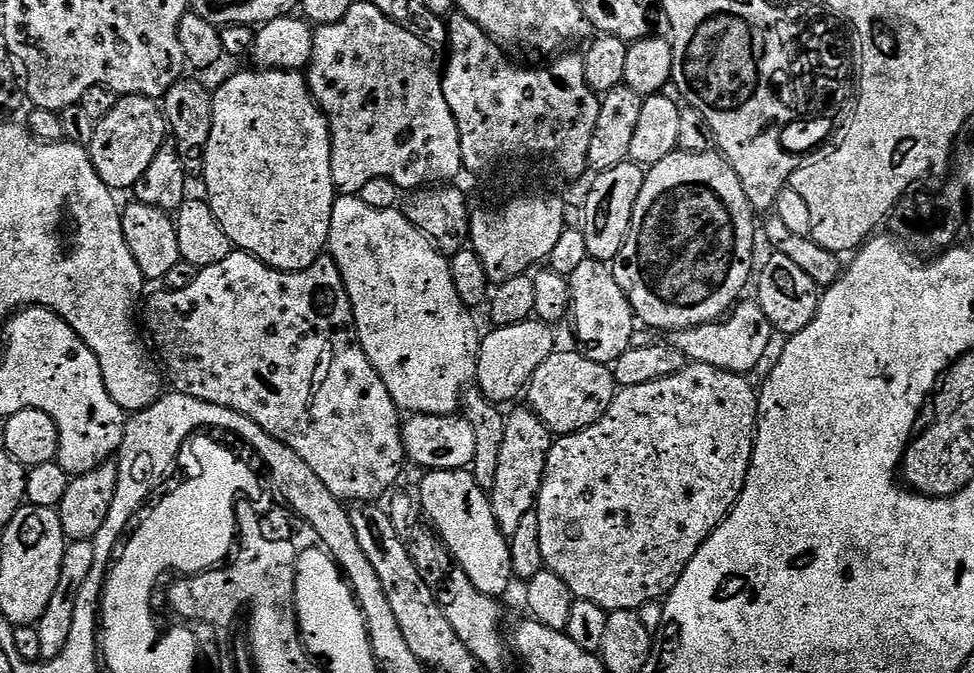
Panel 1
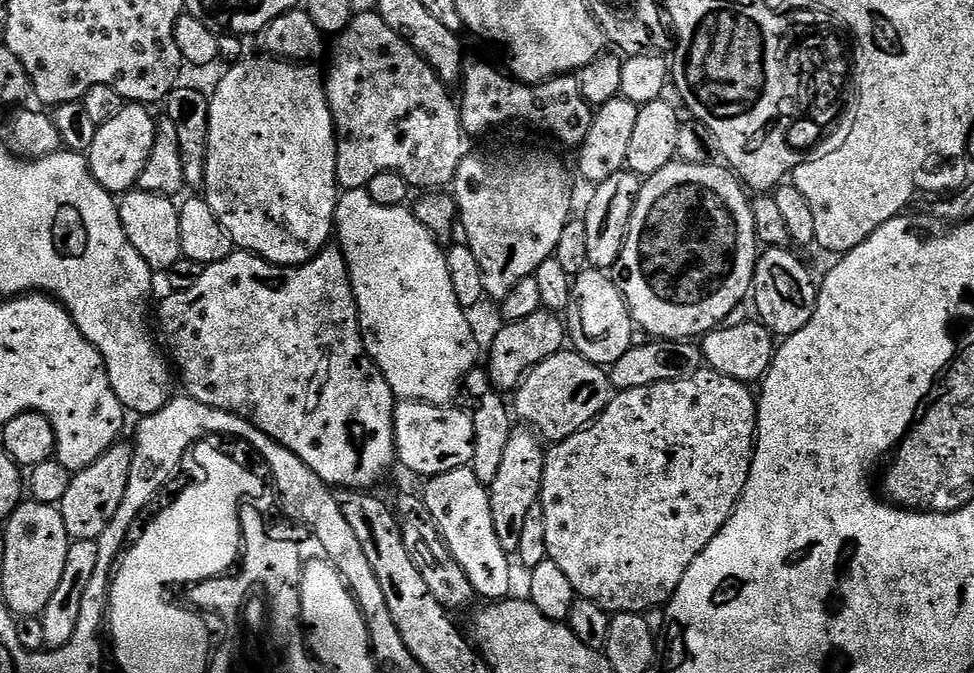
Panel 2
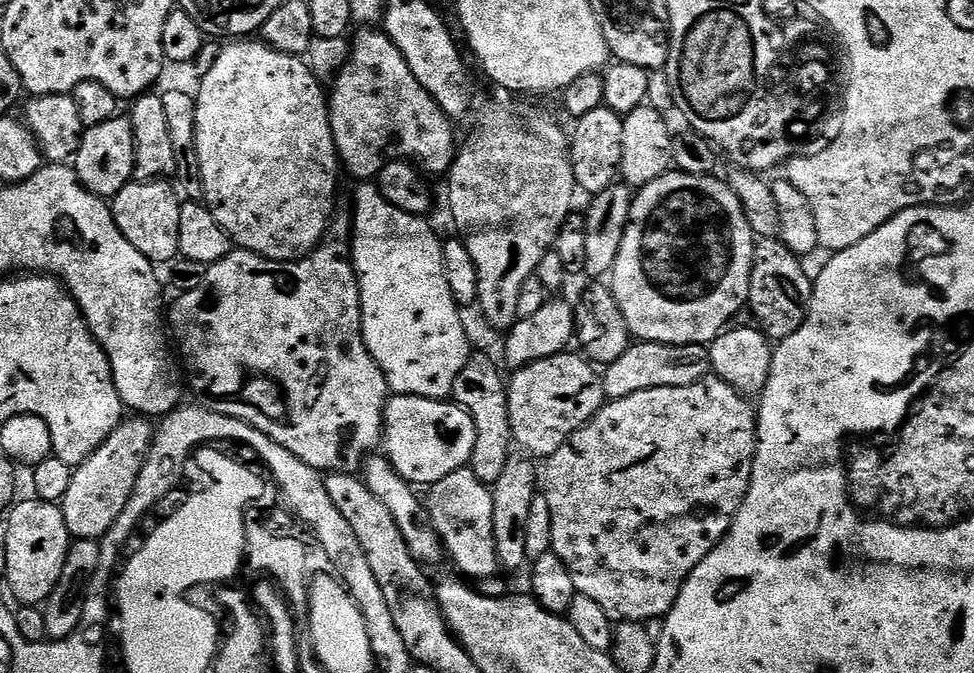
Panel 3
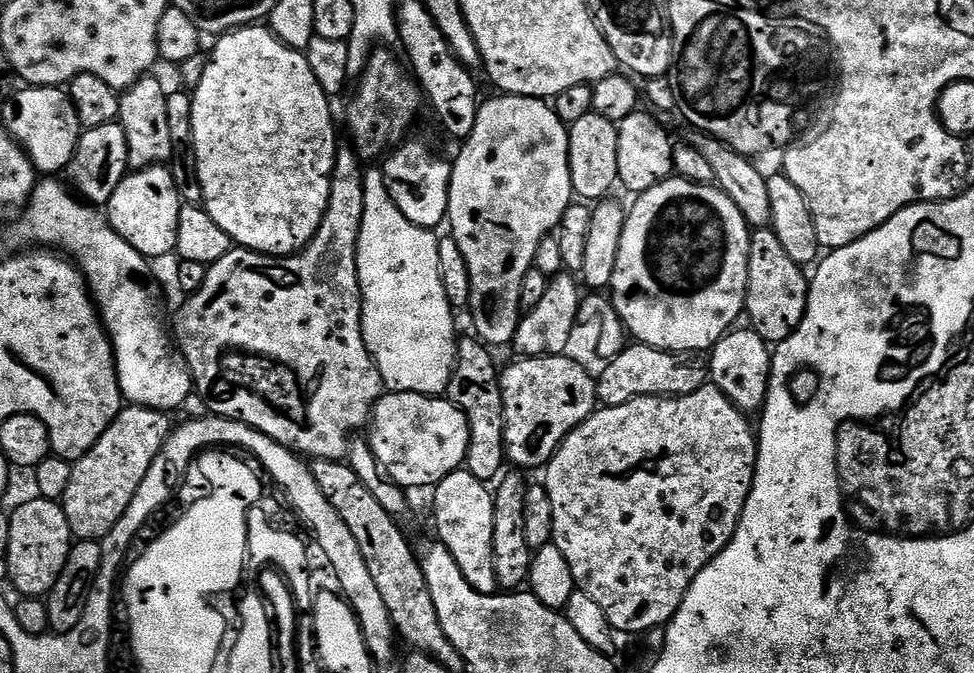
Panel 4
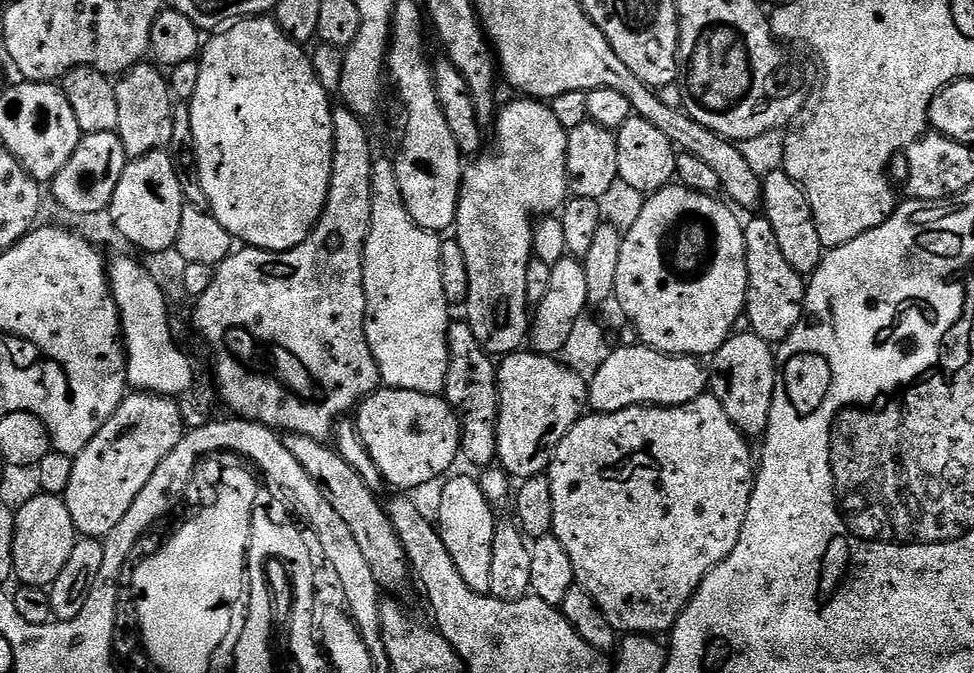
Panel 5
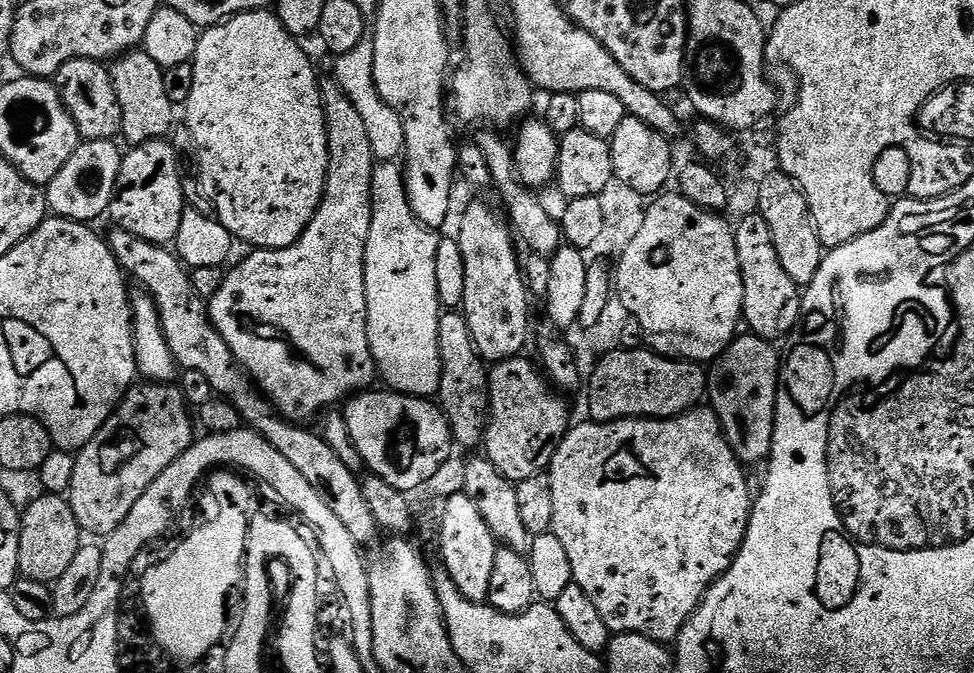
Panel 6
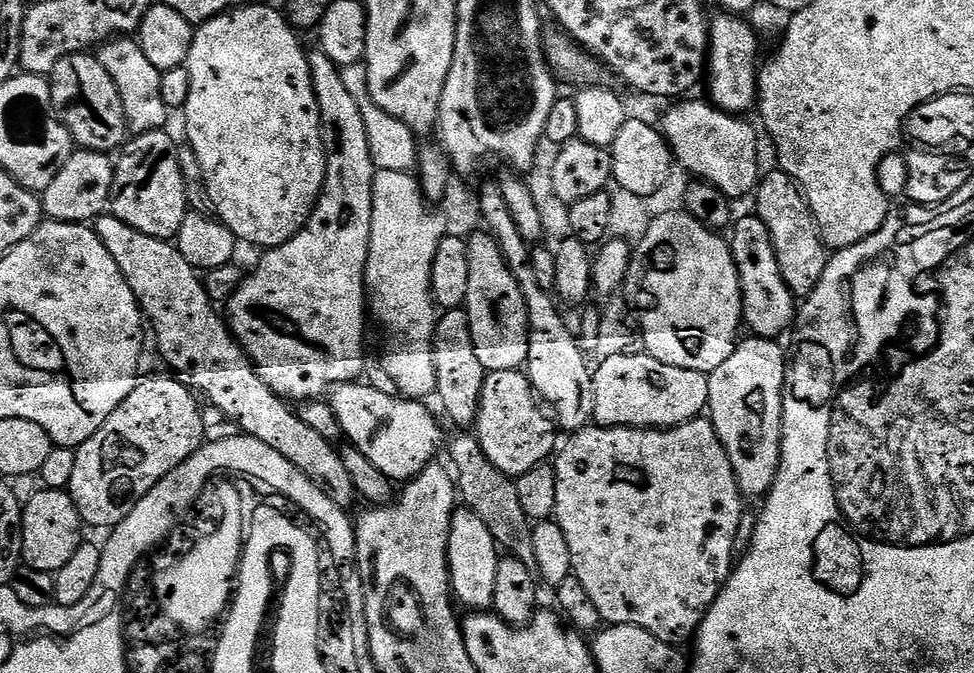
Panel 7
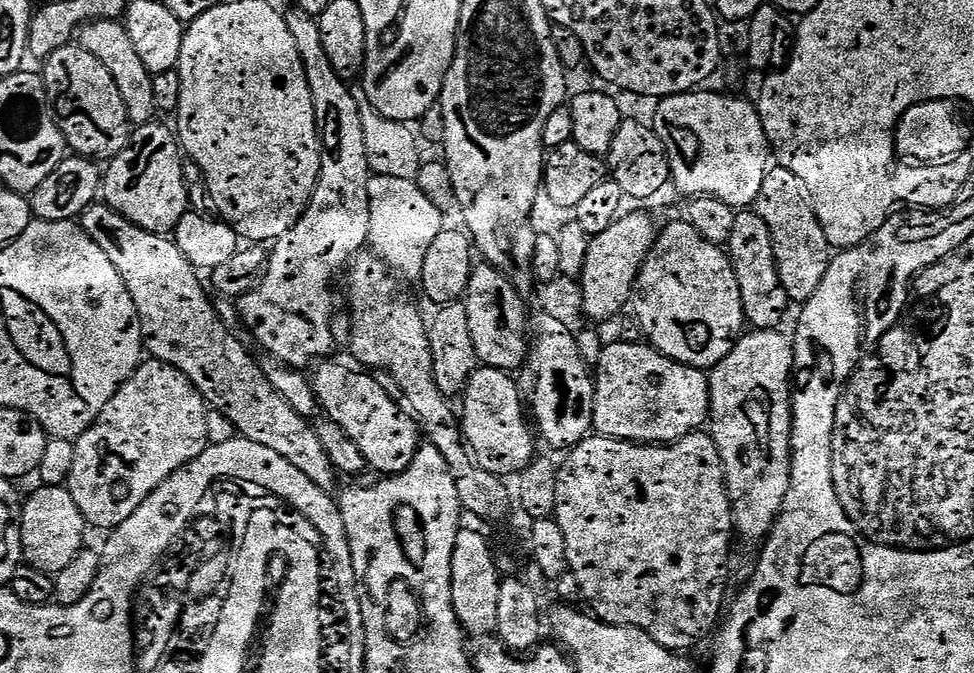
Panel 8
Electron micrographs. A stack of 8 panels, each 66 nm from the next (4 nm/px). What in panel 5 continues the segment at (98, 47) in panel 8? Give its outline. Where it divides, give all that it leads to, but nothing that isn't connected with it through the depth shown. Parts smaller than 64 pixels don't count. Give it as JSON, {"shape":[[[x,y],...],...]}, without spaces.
{"shape":[[[141,62],[115,81],[118,98],[118,126],[115,133],[120,137],[126,154],[133,160],[167,149],[176,132],[176,120],[172,117],[172,89],[168,86],[168,76],[159,71],[163,72],[155,63]]]}

